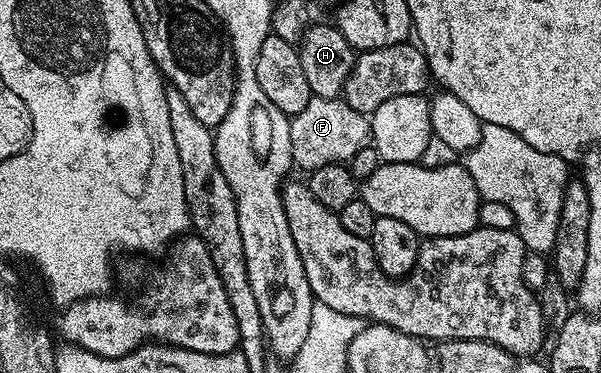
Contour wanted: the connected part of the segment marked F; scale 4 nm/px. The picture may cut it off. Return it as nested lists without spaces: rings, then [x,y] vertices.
[[[312,95],[309,106],[301,114],[290,117],[291,158],[296,169],[311,173],[321,166],[349,162],[357,150],[368,147],[372,121],[364,113],[353,110],[342,98]]]

